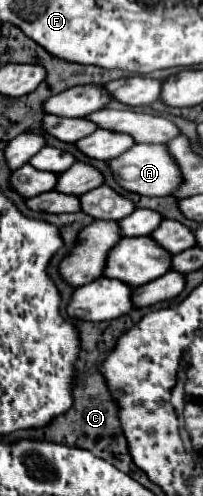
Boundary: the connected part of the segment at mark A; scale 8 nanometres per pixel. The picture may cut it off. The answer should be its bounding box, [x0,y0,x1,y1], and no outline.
[110,145,182,197]

